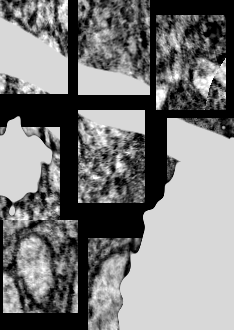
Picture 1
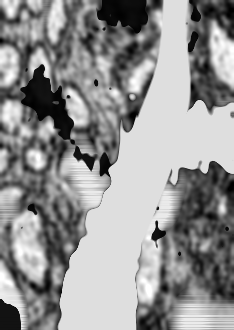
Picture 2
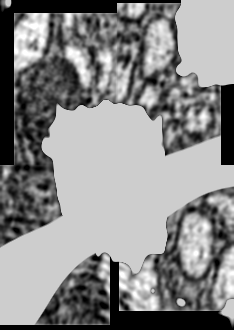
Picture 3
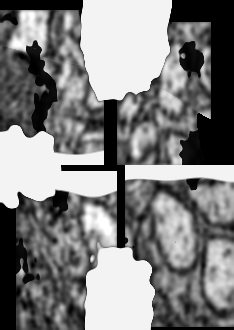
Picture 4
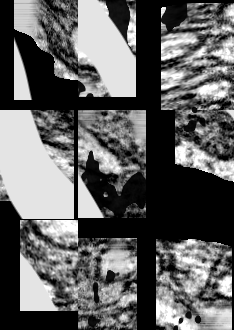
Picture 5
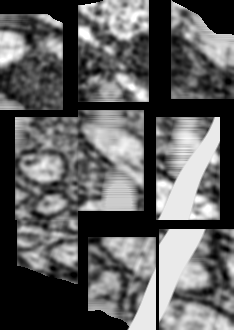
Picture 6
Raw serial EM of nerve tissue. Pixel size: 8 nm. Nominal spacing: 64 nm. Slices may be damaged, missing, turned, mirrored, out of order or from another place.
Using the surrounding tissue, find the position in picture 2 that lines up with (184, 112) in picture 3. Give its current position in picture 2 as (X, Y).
(10, 150)

